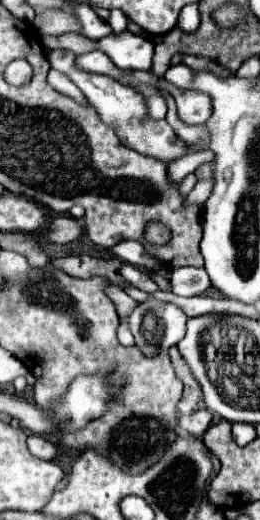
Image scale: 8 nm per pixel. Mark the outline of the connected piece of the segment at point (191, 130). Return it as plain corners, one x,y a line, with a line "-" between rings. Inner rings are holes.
160,90
160,94
165,97
166,103
168,105
168,112
166,115
166,120
174,129
176,135
184,140
187,144
192,145
197,141
202,141
206,145
208,143
207,129
205,127
199,127
194,125
186,125
183,123
177,115
177,107
175,99
168,92

